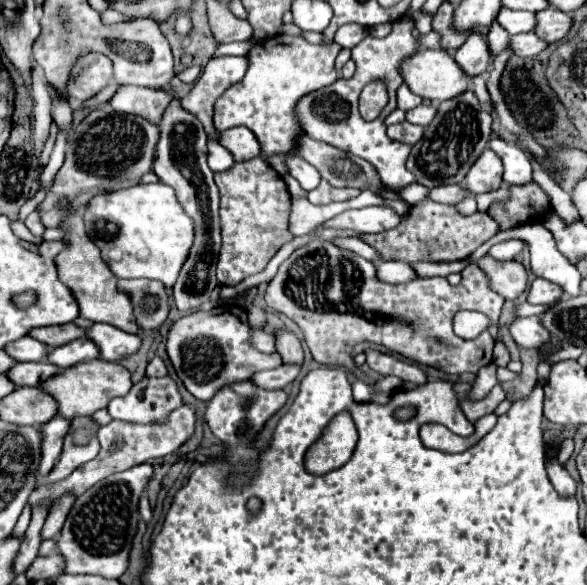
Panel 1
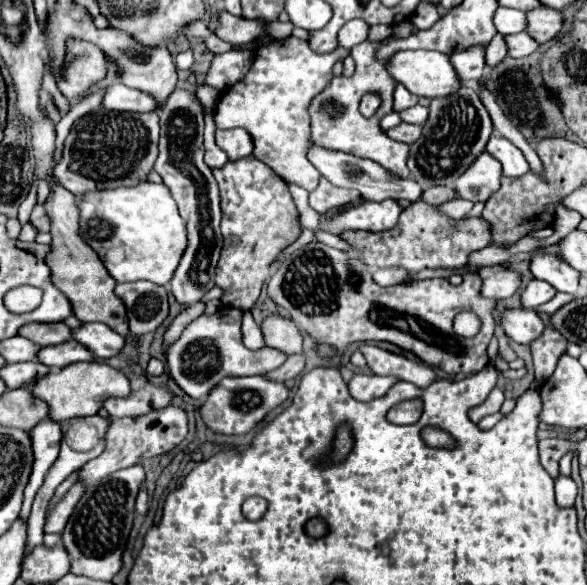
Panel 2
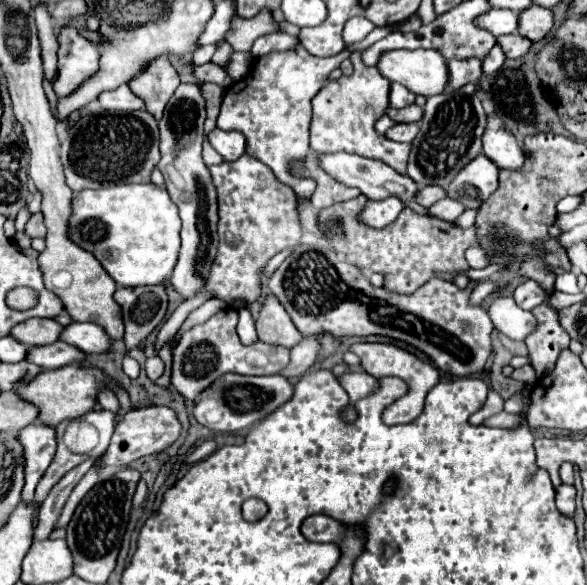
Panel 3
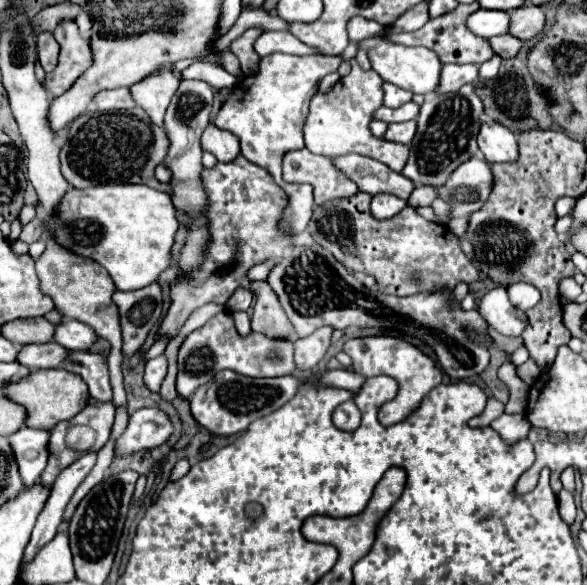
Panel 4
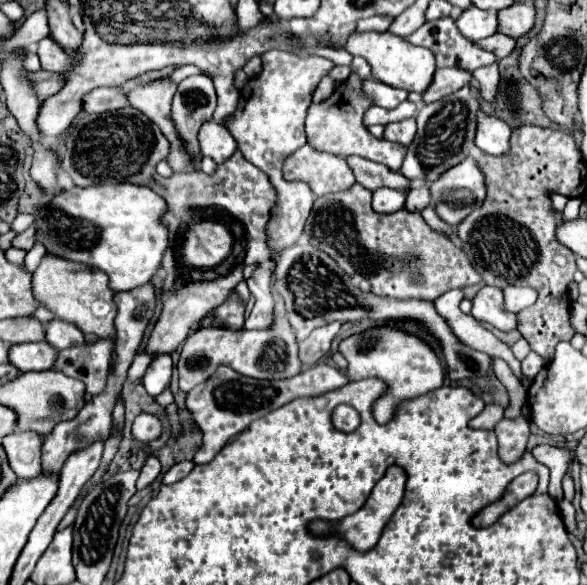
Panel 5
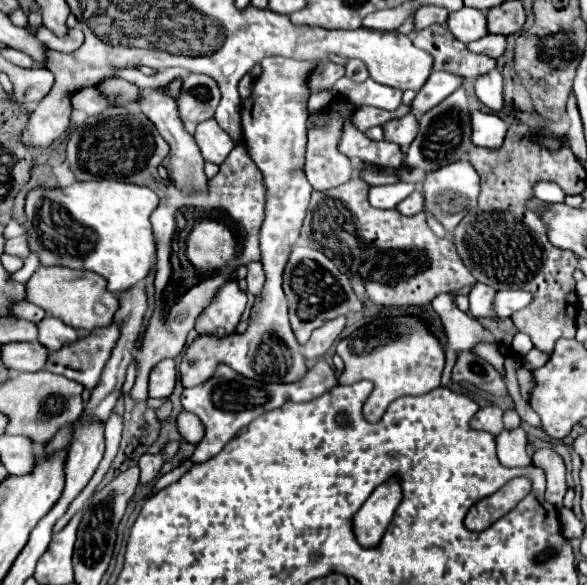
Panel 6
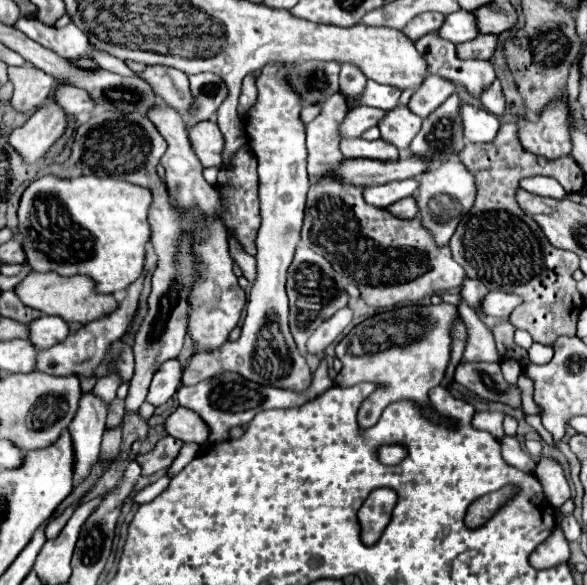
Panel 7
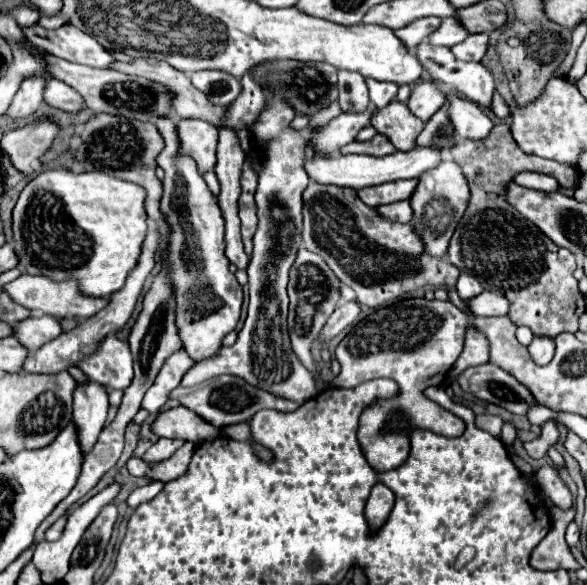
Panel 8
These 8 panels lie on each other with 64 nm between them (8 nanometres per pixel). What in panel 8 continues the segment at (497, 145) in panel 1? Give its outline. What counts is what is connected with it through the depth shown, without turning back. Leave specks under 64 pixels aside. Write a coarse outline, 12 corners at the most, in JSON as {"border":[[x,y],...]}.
{"border":[[448,94],[450,124],[458,136],[480,140],[494,124],[470,100]]}

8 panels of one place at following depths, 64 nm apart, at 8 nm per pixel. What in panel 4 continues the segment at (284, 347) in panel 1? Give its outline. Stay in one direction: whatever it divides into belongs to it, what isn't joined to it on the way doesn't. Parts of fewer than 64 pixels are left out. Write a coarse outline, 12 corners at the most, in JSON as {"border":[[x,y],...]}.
{"border":[[252,282],[252,330],[292,338],[278,296],[266,282]]}

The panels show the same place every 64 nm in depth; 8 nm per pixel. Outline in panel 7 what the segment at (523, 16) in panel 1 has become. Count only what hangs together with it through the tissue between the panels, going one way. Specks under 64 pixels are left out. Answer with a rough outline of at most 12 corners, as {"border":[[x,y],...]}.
{"border":[[466,10],[446,16],[440,36],[452,44],[476,38],[474,16]]}

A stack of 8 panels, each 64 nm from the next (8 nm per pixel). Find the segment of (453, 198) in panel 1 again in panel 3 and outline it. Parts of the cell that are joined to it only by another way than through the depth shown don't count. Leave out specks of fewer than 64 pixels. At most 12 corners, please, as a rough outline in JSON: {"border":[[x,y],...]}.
{"border":[[424,186],[416,202],[430,208],[446,196],[440,186]]}

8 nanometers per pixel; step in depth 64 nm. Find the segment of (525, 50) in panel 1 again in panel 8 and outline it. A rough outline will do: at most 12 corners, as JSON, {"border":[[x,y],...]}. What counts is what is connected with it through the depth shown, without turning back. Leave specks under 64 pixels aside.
{"border":[[470,34],[452,46],[458,60],[480,62],[486,54],[488,34]]}

